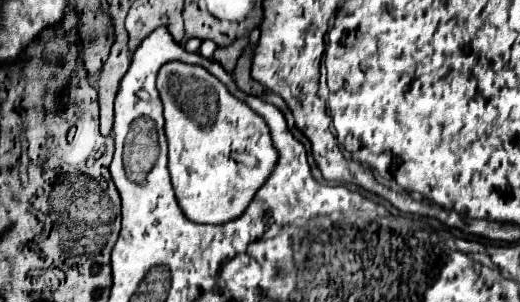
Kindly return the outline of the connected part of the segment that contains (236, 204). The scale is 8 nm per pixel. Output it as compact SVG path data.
M181 60L165 62L157 74L157 90L165 106L169 172L183 214L193 222L209 224L221 224L237 218L237 214L243 214L253 194L261 188L261 182L265 182L265 178L271 174L277 160L277 152L273 148L265 120L249 110L245 102L233 98L233 94L221 86L221 80L209 74L203 66L185 64Z

